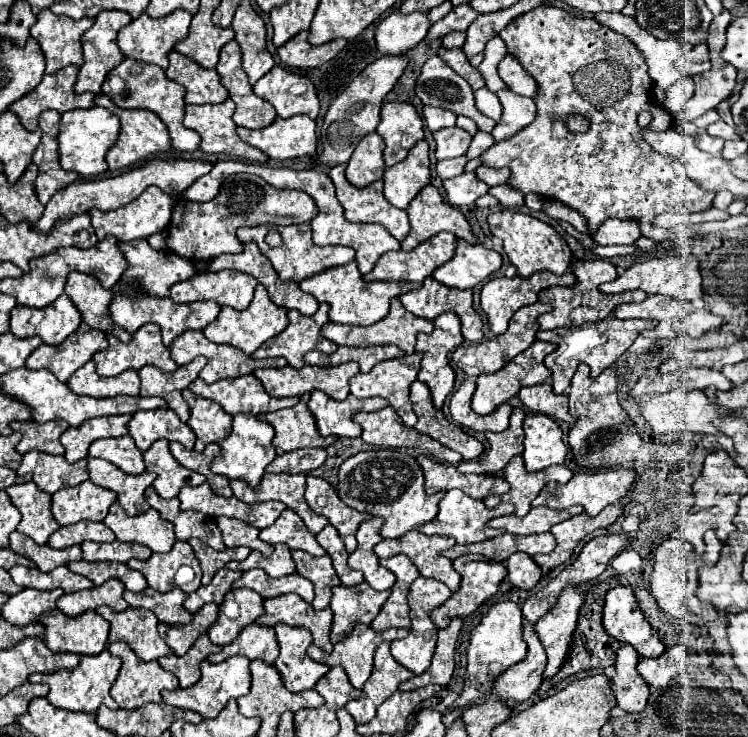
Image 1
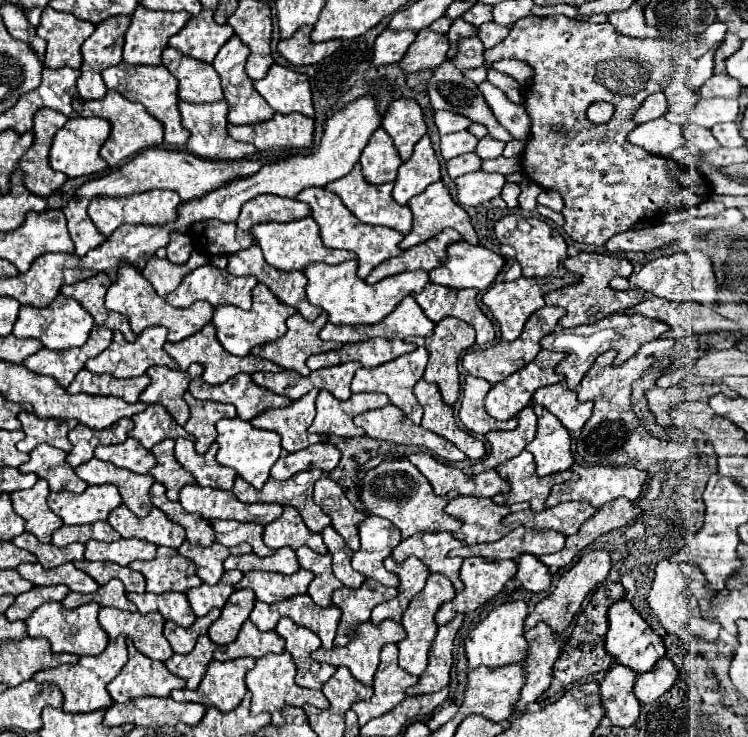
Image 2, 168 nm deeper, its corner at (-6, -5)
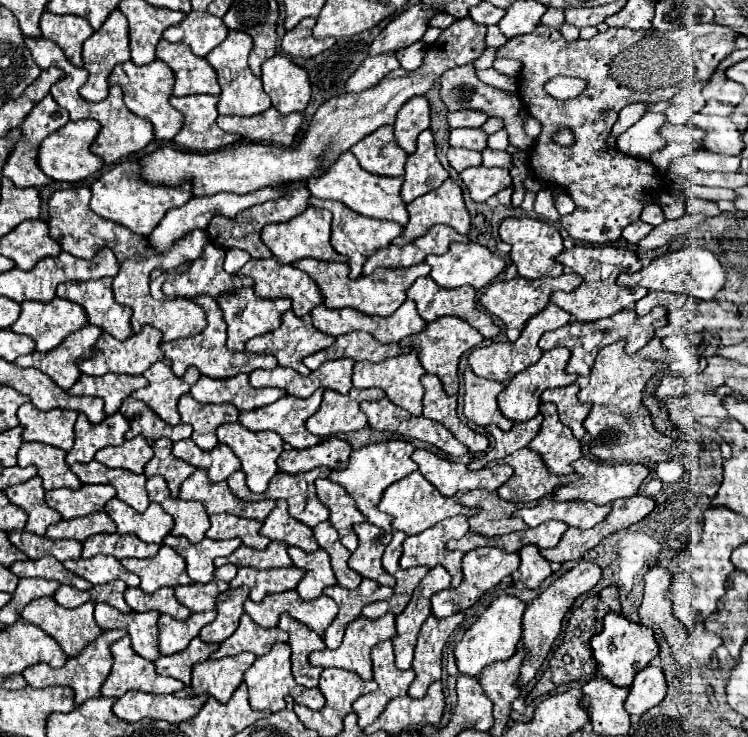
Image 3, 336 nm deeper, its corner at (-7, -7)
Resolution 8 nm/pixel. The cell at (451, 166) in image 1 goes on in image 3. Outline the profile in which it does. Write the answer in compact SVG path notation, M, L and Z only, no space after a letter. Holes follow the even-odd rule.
M450 148L448 150L448 162L456 172L462 172L464 168L472 168L472 166L480 166L482 158L480 152L474 150L464 150L464 148Z

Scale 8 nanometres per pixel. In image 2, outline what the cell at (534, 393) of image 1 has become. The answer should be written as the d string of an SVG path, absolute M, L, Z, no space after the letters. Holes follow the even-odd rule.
M565 384L543 386L533 394L533 402L547 408L555 414L569 432L577 432L591 418L593 402L579 402L573 390L567 390Z

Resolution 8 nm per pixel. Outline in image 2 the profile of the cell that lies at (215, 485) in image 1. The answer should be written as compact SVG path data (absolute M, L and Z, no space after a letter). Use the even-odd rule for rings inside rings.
M179 438L175 444L175 458L185 470L189 470L195 476L199 486L231 490L235 480L235 470L217 464L215 460L217 448L219 448L217 444L211 444L211 448L205 454L197 454L191 440Z

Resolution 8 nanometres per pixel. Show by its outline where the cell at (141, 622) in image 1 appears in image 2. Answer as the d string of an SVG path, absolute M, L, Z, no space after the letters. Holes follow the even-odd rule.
M101 608L99 624L107 632L111 640L119 634L127 634L135 648L151 660L165 662L173 656L173 650L163 636L163 616L159 612L139 614L139 612L123 612L117 608Z

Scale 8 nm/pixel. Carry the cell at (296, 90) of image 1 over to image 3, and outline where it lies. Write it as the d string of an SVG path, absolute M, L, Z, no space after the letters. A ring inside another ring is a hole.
M276 54L262 64L262 84L264 92L272 100L272 106L282 114L304 112L310 102L306 70L282 54Z

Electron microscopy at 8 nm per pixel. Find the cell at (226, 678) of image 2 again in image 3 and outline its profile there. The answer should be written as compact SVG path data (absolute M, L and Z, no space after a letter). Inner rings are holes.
M238 654L220 660L206 660L192 668L192 686L174 692L178 698L186 698L190 690L196 694L208 694L218 702L228 702L242 682L244 672L254 664L254 654Z

